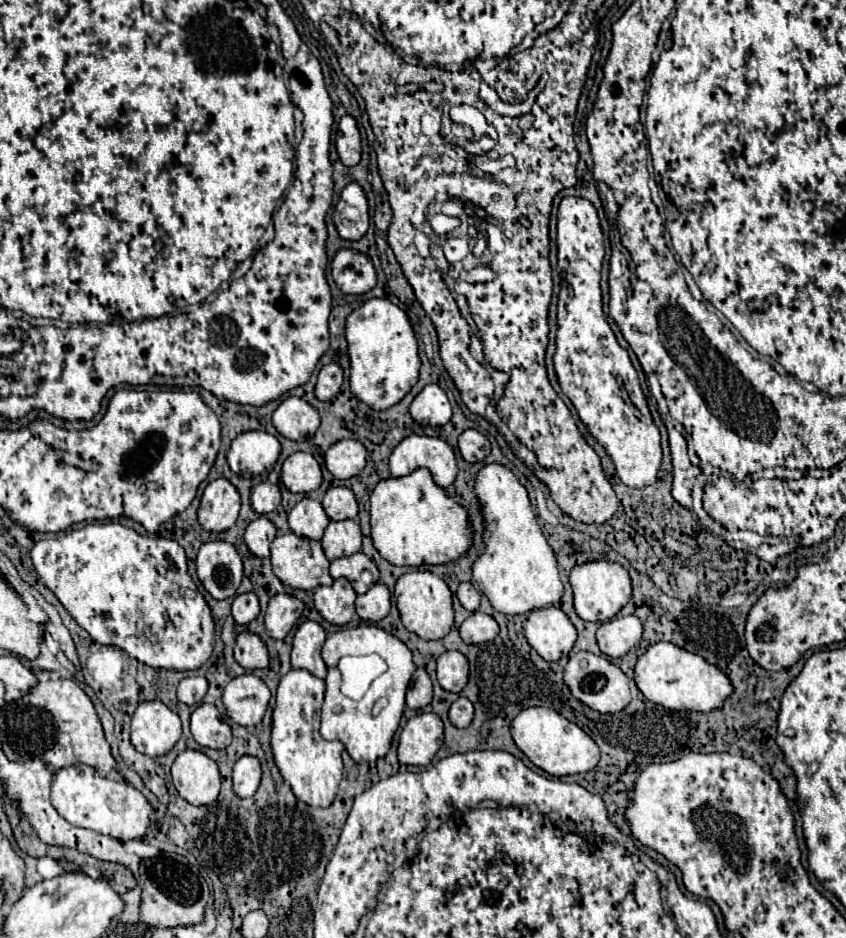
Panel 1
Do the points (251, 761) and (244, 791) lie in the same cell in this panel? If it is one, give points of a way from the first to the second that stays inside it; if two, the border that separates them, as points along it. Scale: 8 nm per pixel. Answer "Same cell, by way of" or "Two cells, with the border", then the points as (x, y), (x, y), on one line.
Same cell, by way of (246, 776)

